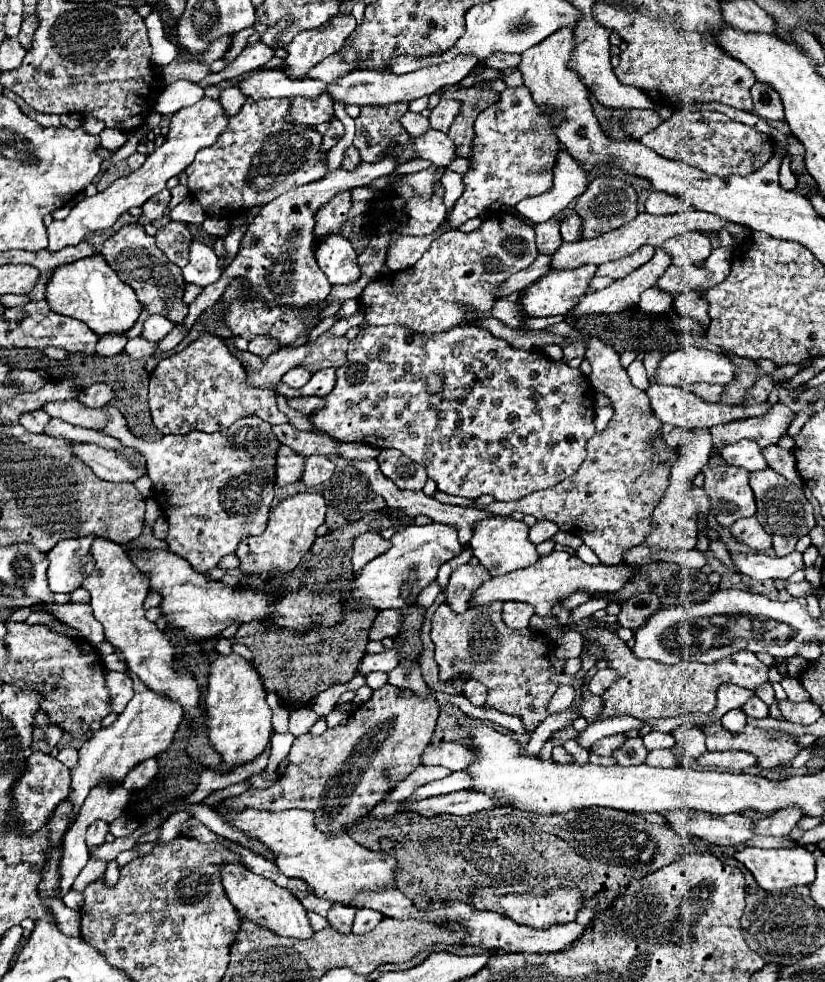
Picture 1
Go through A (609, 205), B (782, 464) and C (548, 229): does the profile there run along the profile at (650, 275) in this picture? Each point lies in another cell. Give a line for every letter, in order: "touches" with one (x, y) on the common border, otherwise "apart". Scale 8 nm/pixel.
A: apart
B: apart
C: apart

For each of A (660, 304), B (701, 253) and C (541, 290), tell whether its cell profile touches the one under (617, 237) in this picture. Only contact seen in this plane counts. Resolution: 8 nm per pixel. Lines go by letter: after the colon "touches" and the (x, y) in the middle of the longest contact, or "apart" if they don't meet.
A: apart
B: touches (683, 232)
C: touches (576, 267)

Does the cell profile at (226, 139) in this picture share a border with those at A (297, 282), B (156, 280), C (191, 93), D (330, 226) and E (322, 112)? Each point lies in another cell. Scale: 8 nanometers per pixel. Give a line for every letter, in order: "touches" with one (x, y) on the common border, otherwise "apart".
A: touches (292, 189)
B: apart
C: apart
D: apart
E: touches (295, 121)

